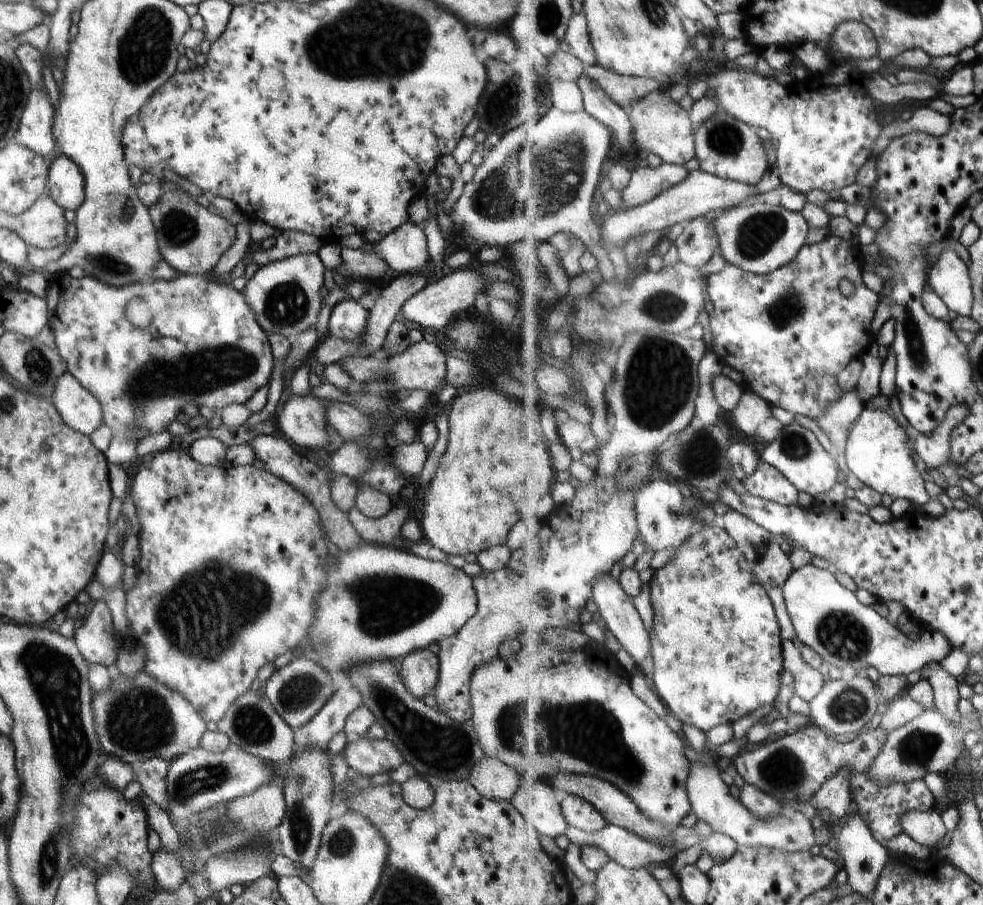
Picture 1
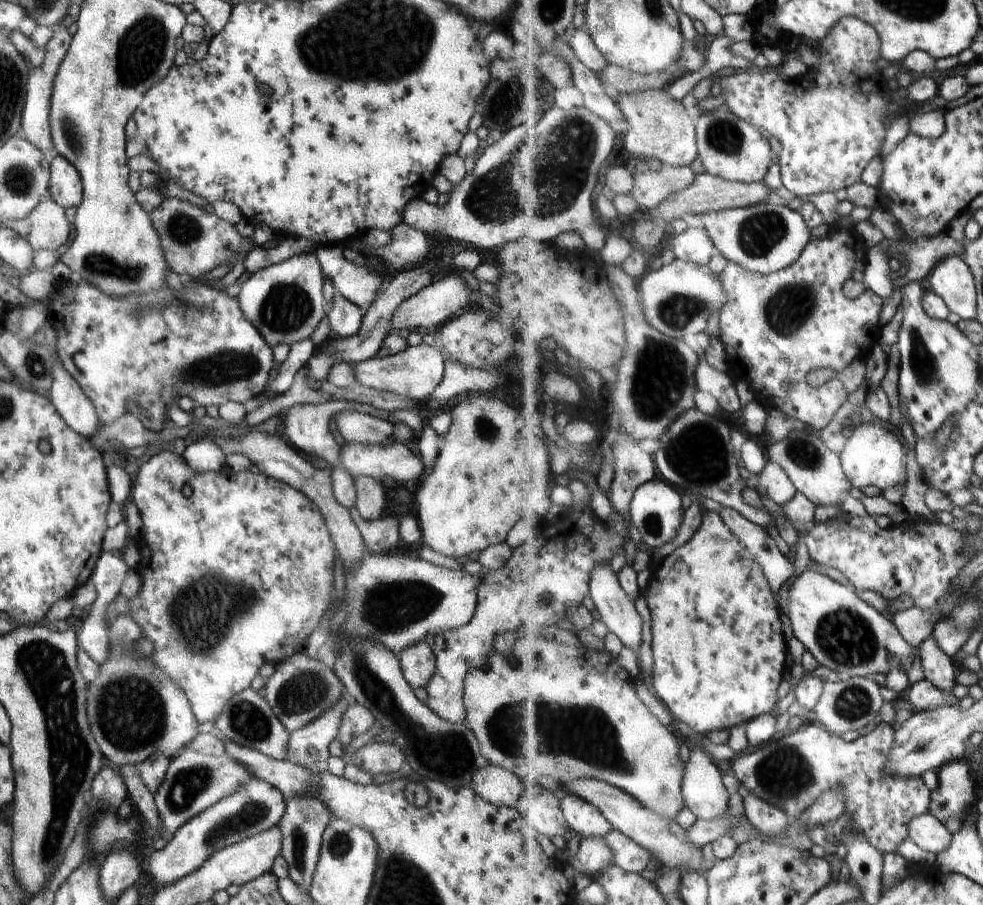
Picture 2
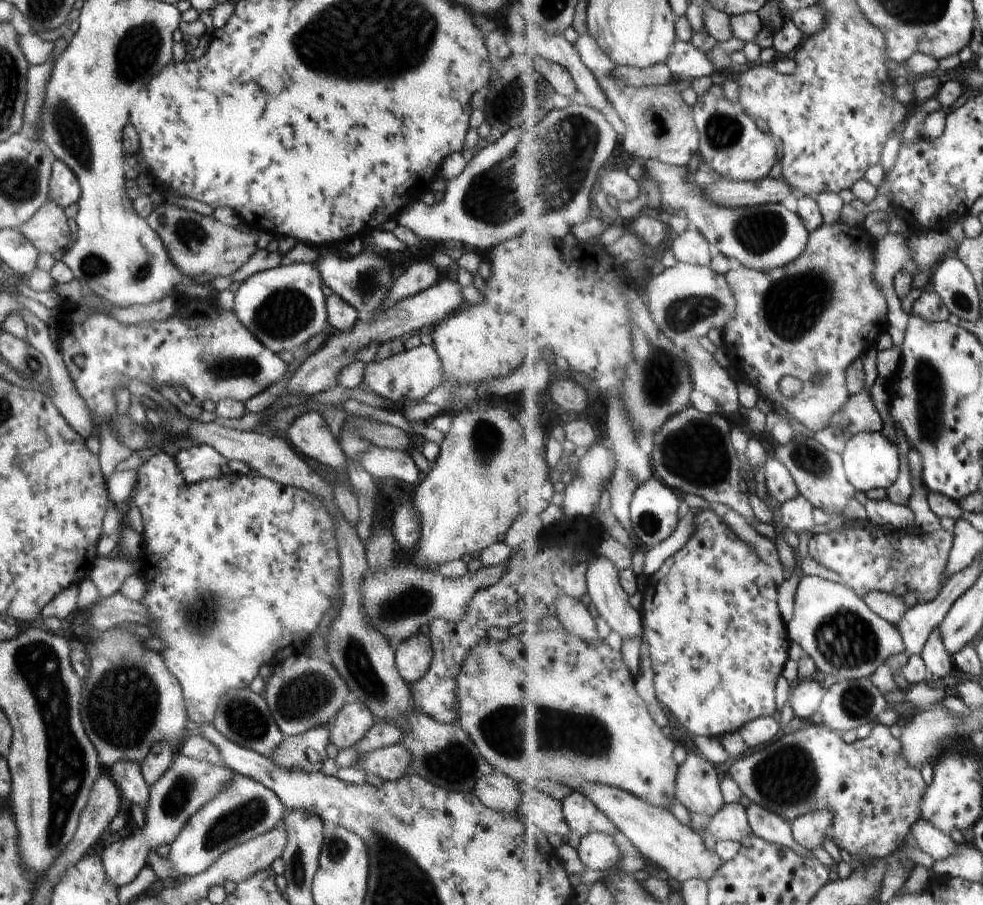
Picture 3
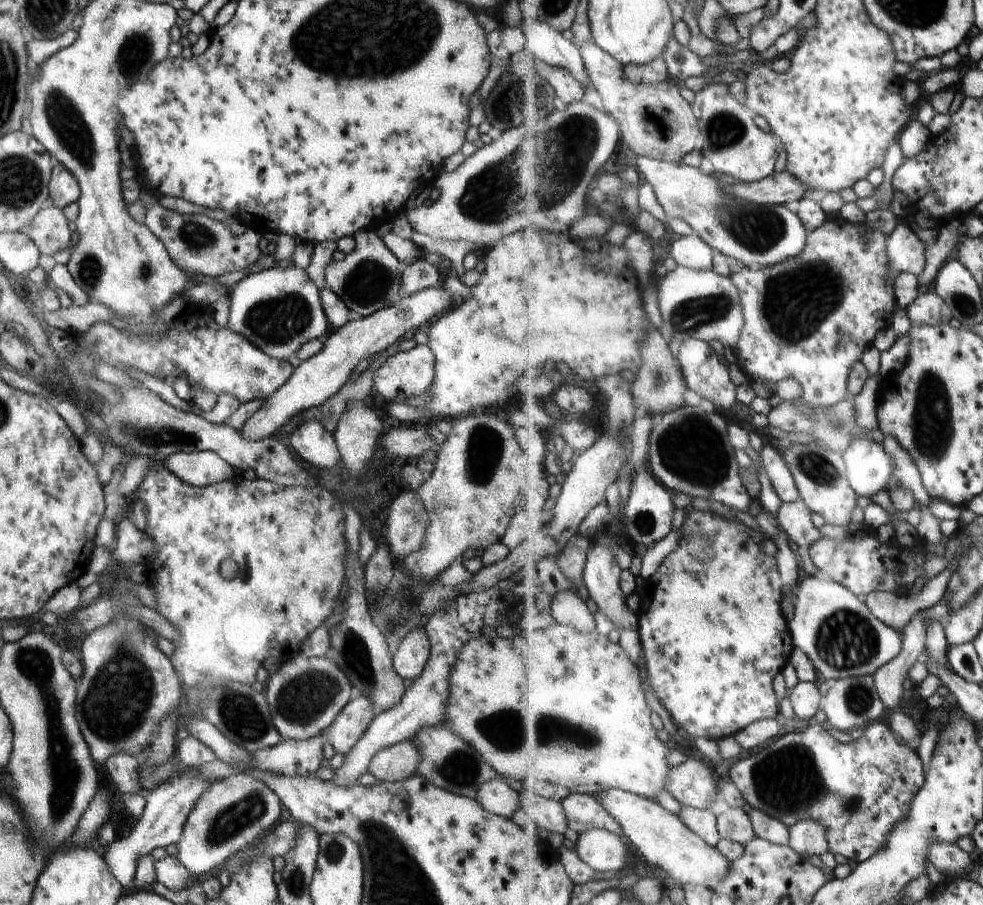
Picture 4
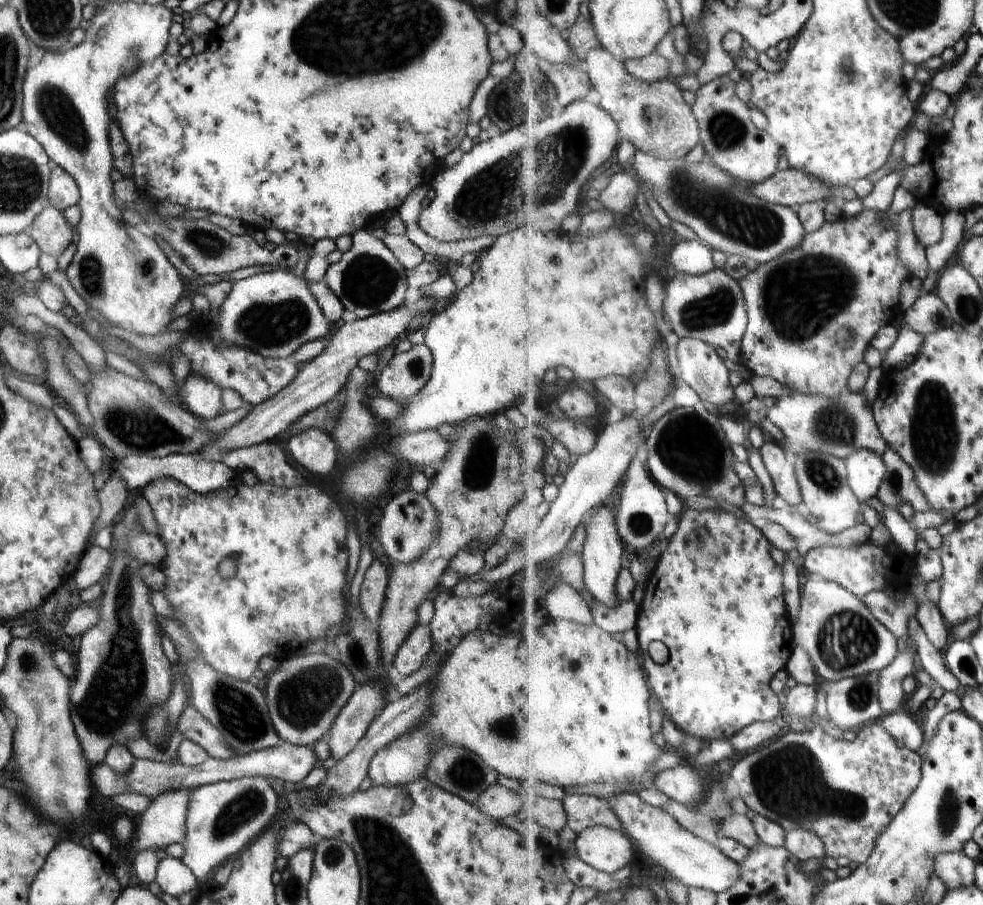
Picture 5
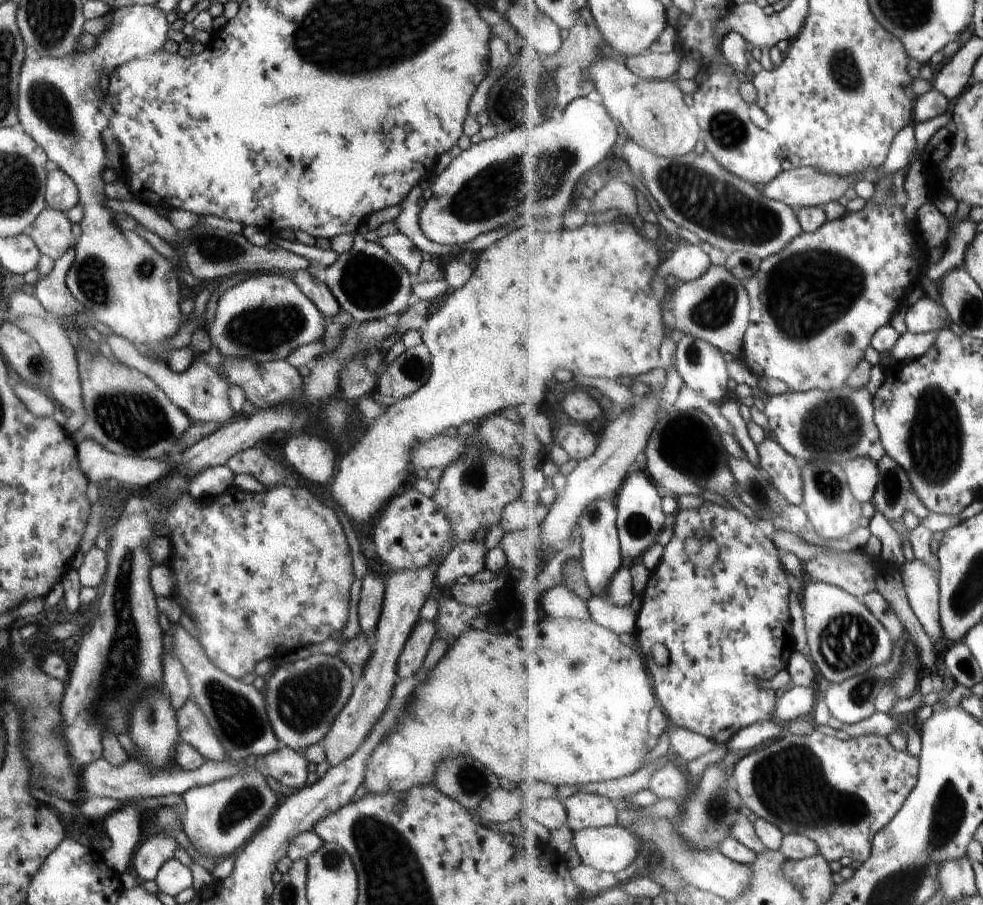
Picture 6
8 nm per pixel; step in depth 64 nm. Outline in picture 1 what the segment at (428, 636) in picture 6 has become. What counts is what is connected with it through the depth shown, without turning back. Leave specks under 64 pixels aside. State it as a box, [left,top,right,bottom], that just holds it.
[398,648,439,700]

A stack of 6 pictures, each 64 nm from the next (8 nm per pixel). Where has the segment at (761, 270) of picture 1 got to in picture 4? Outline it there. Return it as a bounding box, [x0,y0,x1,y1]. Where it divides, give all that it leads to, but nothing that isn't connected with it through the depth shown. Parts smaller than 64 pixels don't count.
[636,156,809,267]

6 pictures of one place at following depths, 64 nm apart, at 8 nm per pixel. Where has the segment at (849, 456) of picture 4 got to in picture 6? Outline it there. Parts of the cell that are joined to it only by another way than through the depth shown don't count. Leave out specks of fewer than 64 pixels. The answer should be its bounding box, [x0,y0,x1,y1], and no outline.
[844,456,881,503]

